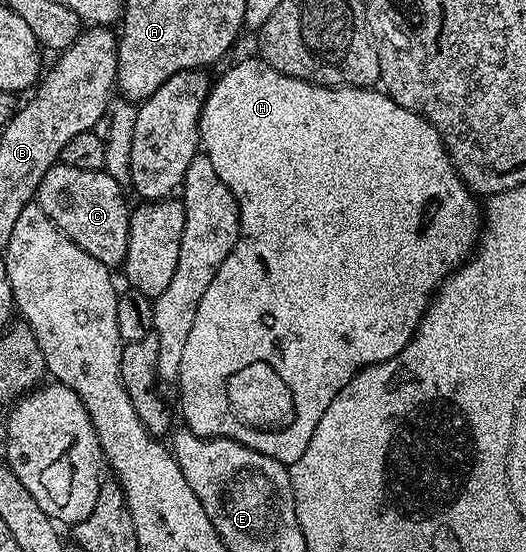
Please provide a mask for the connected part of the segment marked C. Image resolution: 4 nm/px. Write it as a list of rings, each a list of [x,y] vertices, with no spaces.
[[[56,163],[44,174],[38,183],[36,203],[44,214],[80,250],[92,254],[96,262],[104,262],[114,270],[125,265],[128,250],[128,226],[131,205],[126,205],[123,184],[109,176],[105,170],[76,170],[76,166]]]

